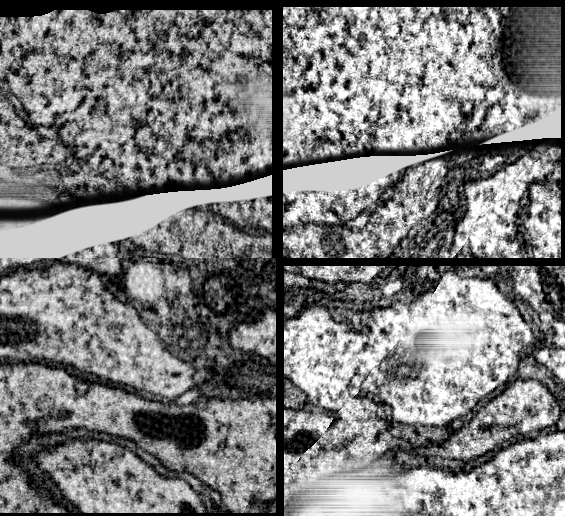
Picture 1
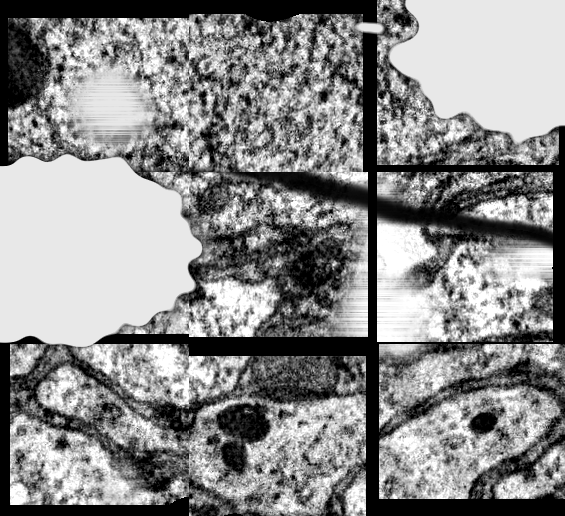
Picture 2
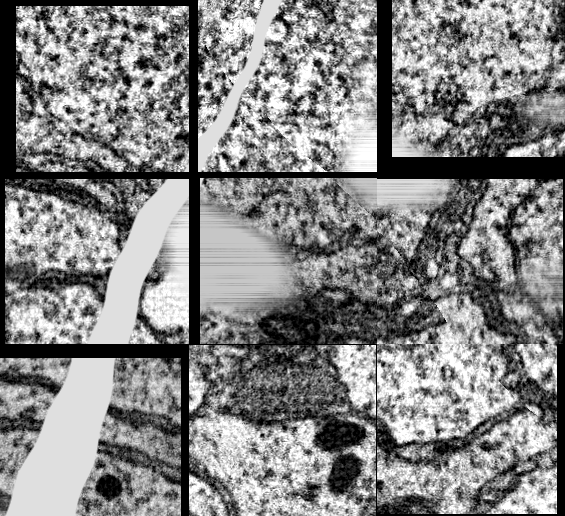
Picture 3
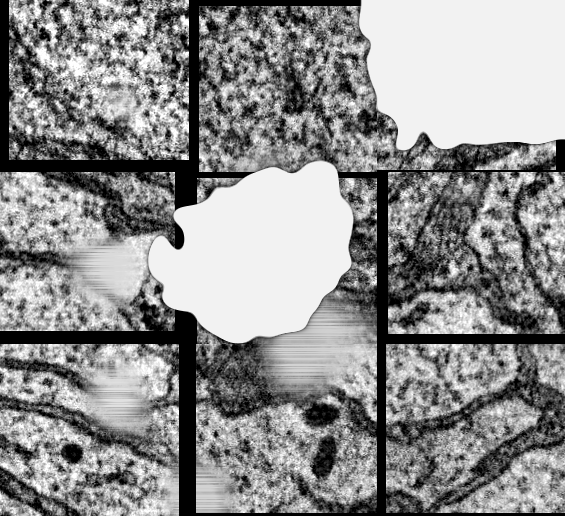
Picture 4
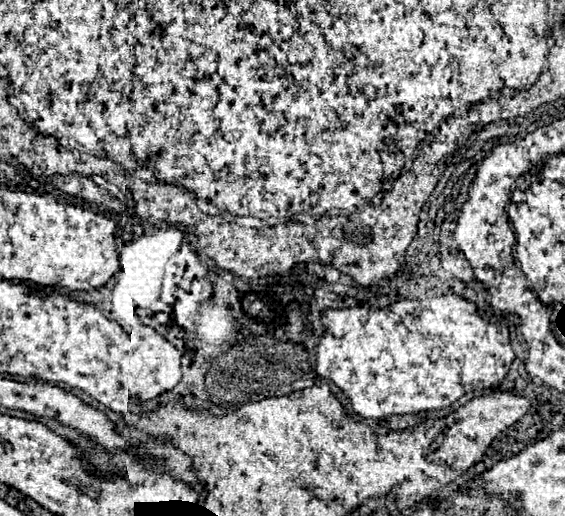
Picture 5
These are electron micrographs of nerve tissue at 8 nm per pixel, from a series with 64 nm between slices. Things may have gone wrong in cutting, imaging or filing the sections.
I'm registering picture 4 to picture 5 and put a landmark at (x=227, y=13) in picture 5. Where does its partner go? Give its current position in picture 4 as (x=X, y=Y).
(x=236, y=32)

